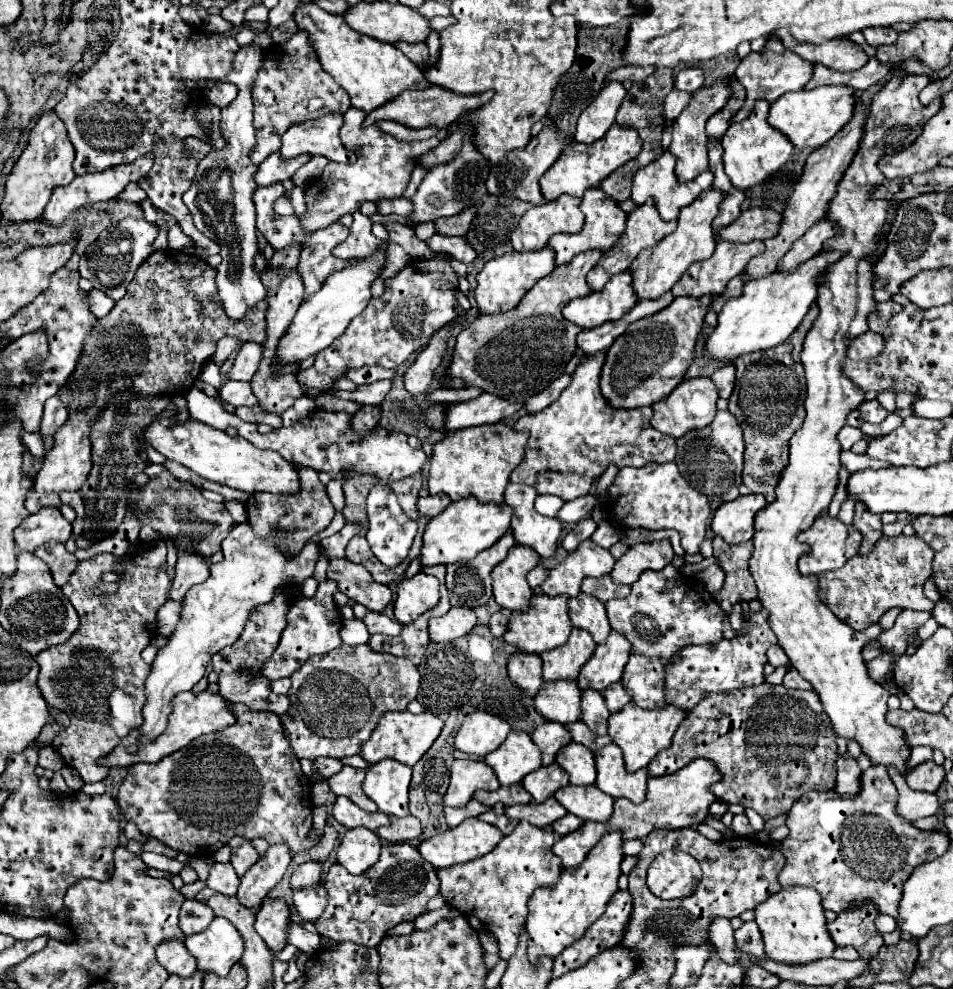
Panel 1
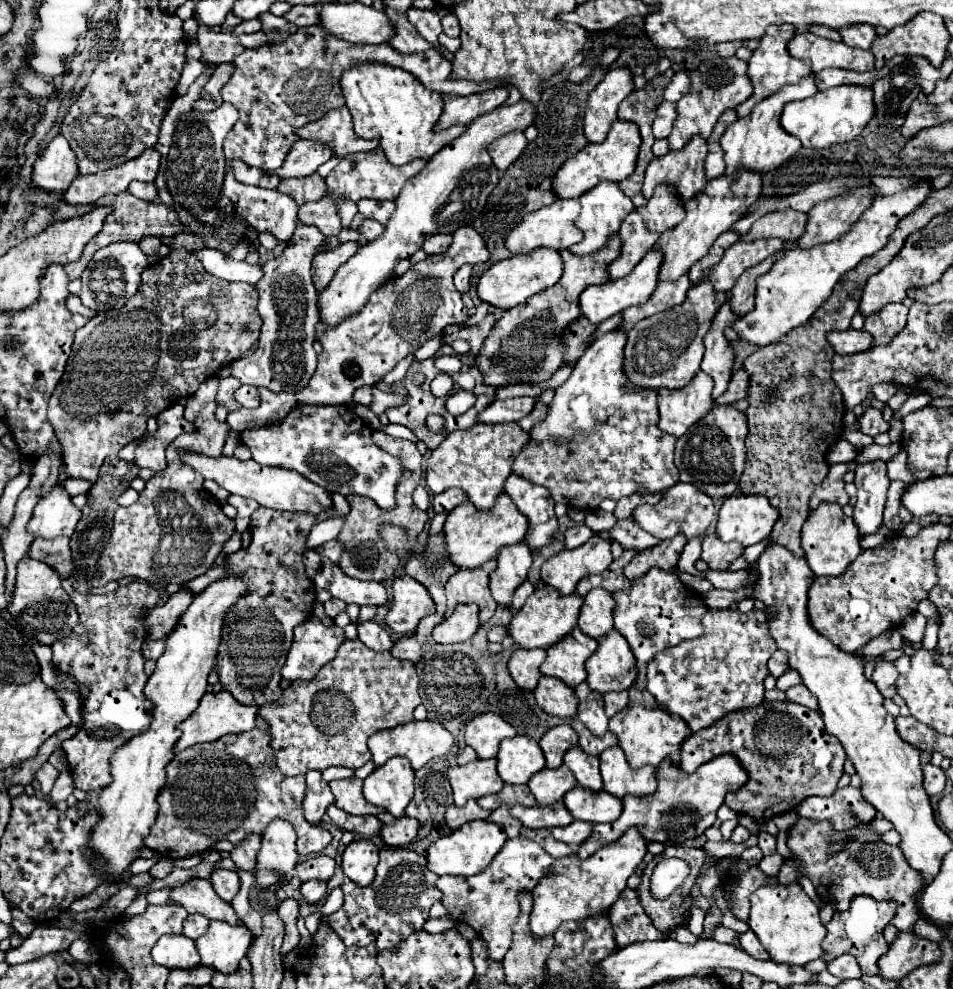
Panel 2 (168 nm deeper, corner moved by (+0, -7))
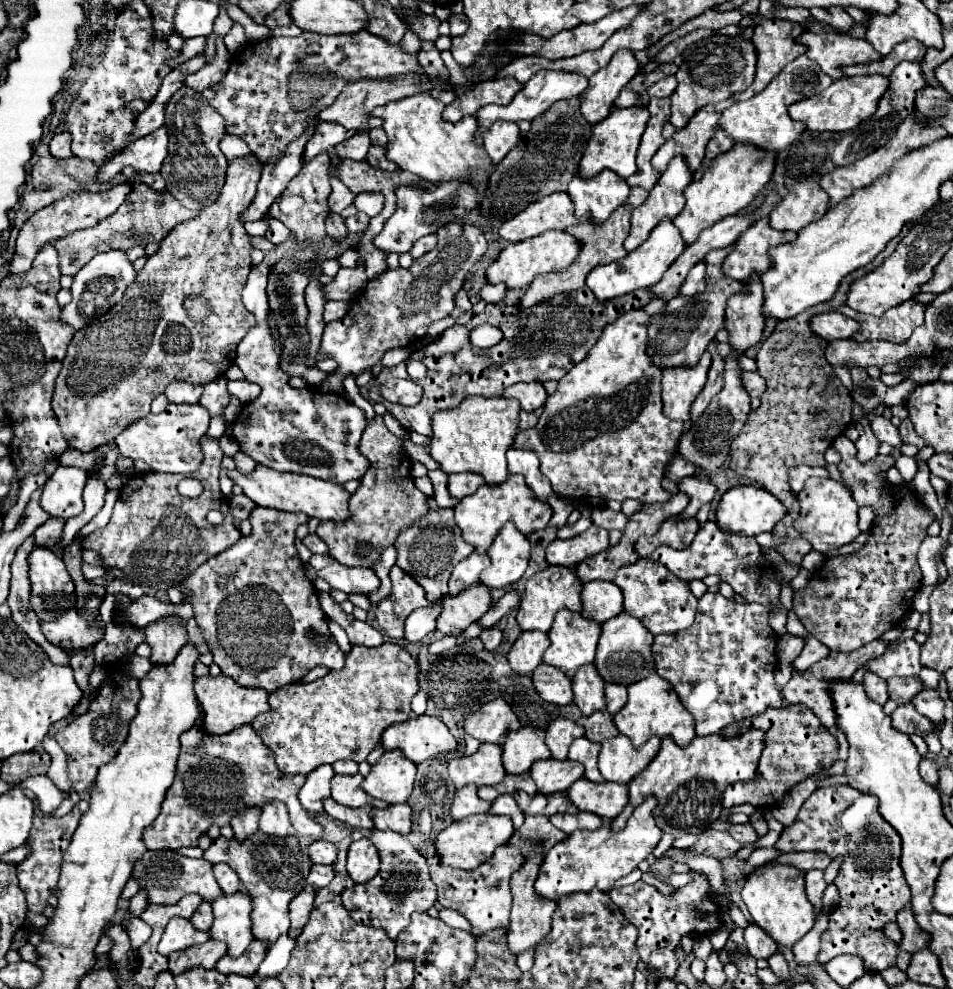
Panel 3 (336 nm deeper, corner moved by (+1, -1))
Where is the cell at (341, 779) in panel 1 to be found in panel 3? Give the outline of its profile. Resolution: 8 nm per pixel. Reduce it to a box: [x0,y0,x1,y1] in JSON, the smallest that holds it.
[332,775,388,809]

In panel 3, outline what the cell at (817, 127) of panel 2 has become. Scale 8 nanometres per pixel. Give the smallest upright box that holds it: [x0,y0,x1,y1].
[790,75,890,131]

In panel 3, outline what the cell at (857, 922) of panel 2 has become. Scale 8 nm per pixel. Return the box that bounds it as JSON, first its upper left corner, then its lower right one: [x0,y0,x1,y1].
[776,785,910,971]

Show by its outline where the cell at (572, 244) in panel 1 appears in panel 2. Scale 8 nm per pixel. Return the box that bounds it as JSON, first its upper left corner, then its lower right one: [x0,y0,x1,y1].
[567,183,635,257]

